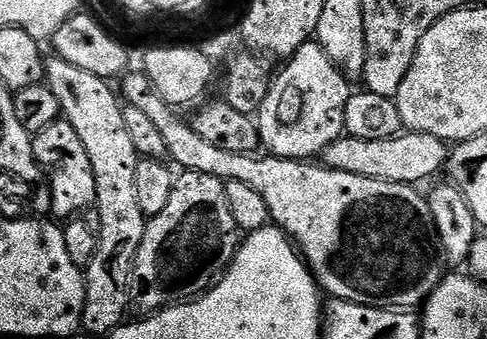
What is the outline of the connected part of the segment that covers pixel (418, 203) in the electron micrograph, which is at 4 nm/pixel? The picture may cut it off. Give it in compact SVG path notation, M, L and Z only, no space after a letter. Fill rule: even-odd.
M129 71L122 82L123 103L134 110L142 110L142 114L148 115L154 126L158 126L162 139L166 142L167 159L177 169L210 174L222 181L246 182L246 186L250 186L257 194L262 194L271 223L294 241L312 272L312 277L331 299L375 308L416 310L438 286L442 275L442 253L436 239L434 218L430 214L427 199L423 195L419 196L416 193L419 191L413 185L382 182L378 178L362 178L362 174L346 174L342 170L326 168L316 162L283 160L282 157L271 154L231 152L218 146L210 146L210 142L194 134L191 123L184 121L183 124L176 117L177 109L167 104L162 94L158 94L158 90L154 90L150 78L143 71Z

